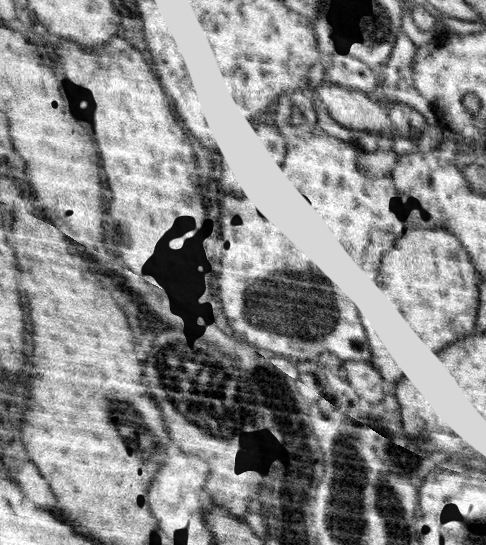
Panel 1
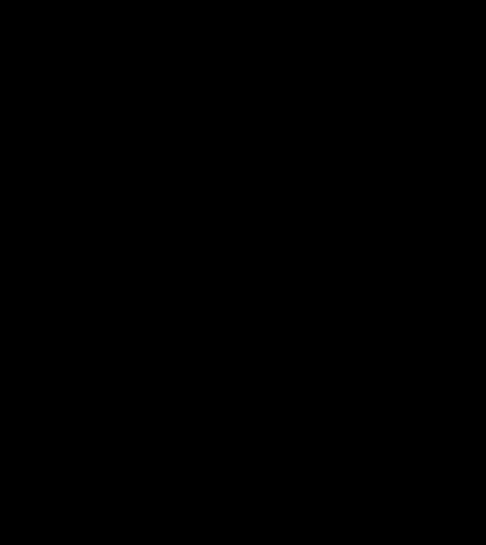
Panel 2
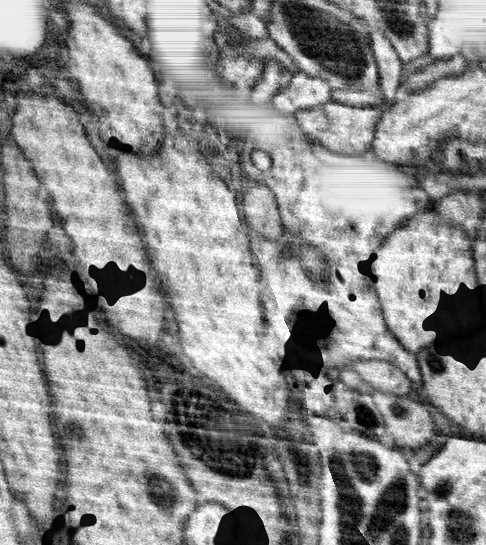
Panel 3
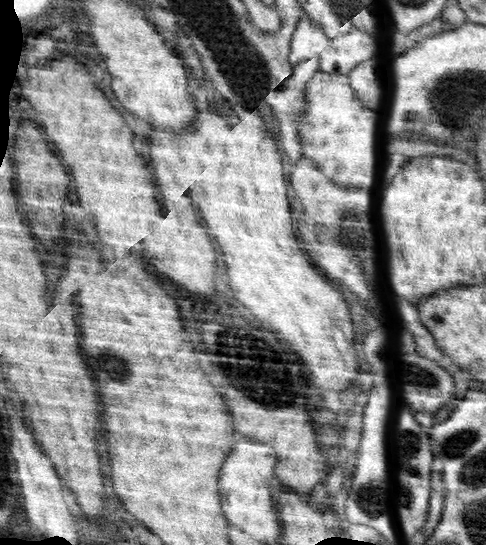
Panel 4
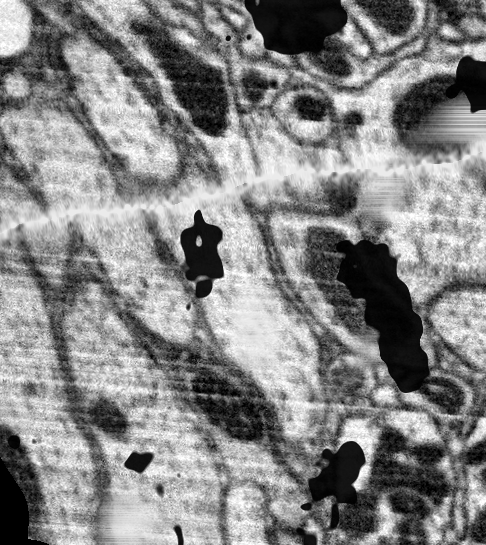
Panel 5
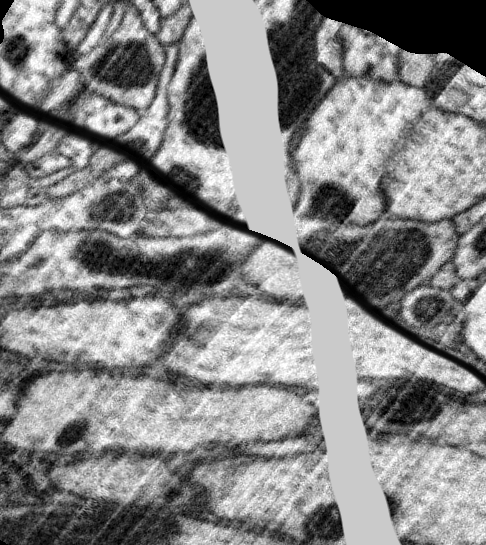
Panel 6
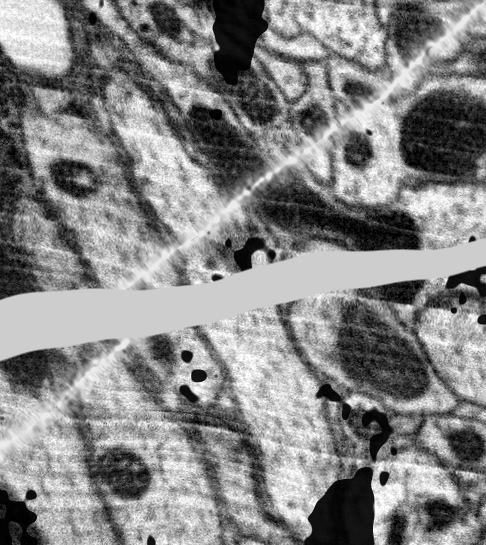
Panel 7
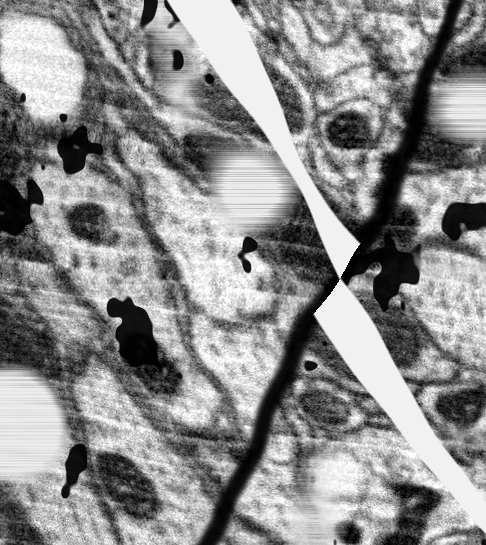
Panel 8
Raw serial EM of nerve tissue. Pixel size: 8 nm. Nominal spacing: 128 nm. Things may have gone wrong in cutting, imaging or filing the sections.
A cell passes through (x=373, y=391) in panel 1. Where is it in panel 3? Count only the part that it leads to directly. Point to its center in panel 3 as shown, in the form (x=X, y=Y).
(x=385, y=376)

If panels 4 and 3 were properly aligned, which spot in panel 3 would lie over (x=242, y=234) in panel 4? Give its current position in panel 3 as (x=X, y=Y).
(x=208, y=304)

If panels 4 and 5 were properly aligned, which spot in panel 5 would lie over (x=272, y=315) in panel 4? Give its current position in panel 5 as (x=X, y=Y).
(x=234, y=348)

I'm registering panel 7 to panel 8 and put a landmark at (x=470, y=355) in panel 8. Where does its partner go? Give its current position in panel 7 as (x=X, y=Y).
(x=481, y=385)

